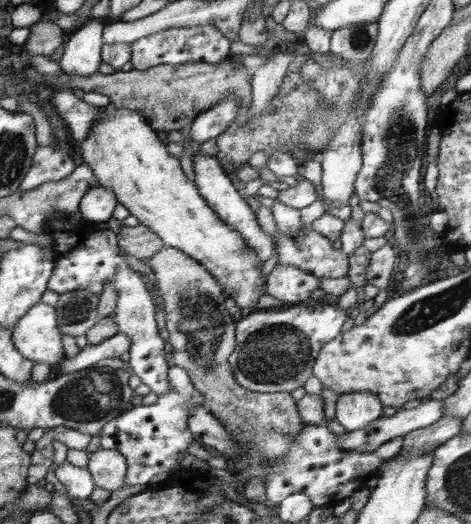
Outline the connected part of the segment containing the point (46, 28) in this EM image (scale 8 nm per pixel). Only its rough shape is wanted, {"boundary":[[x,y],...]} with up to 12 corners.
{"boundary":[[54,21],[29,27],[24,46],[31,55],[51,56],[64,41]]}

